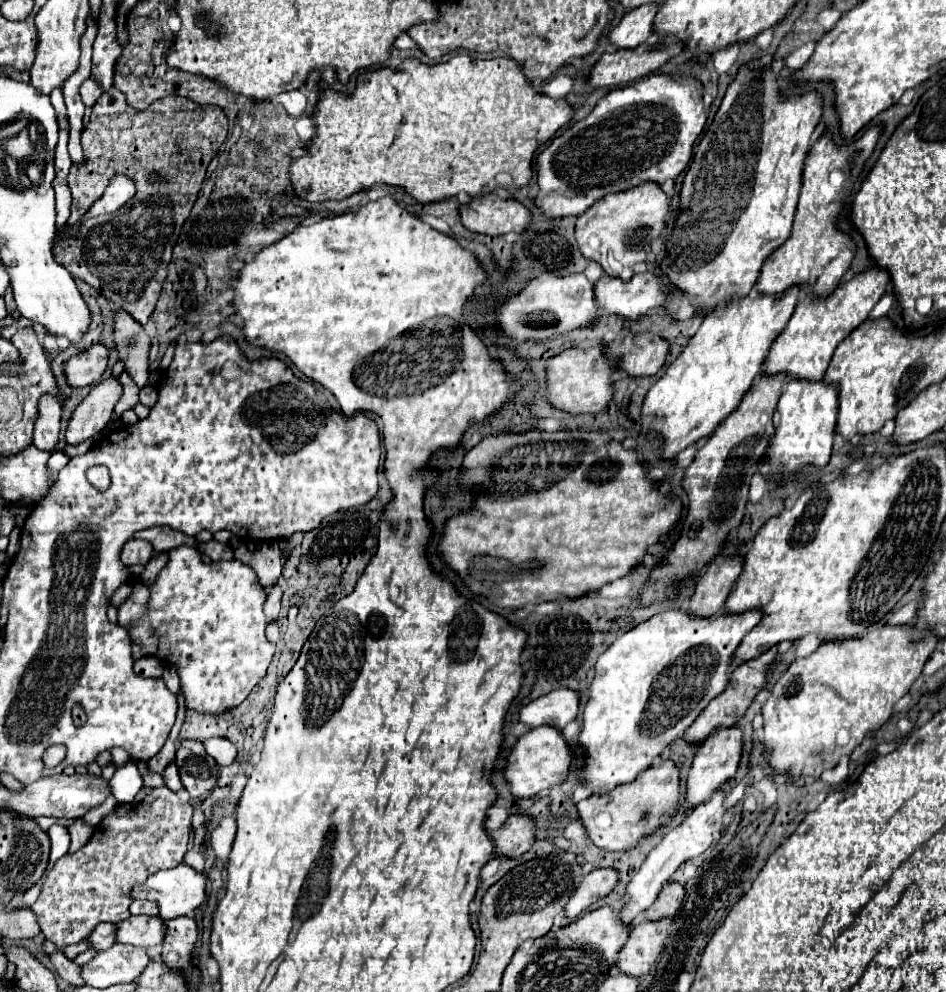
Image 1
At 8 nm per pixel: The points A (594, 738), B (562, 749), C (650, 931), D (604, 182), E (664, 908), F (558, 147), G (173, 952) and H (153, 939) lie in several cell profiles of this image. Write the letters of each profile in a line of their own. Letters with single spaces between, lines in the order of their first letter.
A
B
C
D F
E
G
H

